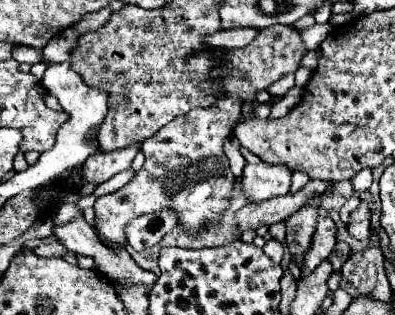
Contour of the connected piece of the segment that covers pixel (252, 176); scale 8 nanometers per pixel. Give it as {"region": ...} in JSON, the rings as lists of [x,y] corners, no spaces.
{"region":[[[245,163],[241,175],[241,191],[249,203],[261,203],[277,195],[287,195],[291,189],[291,175],[293,171],[283,163]]]}

